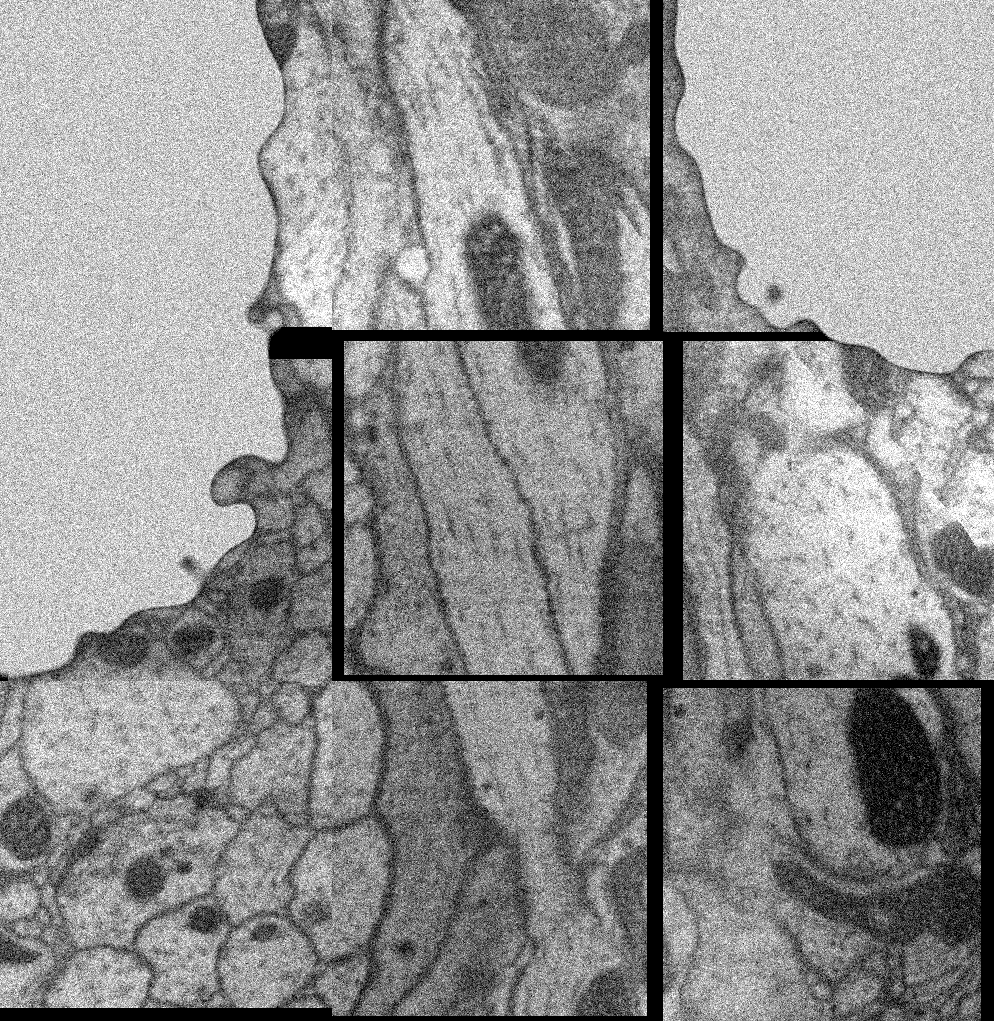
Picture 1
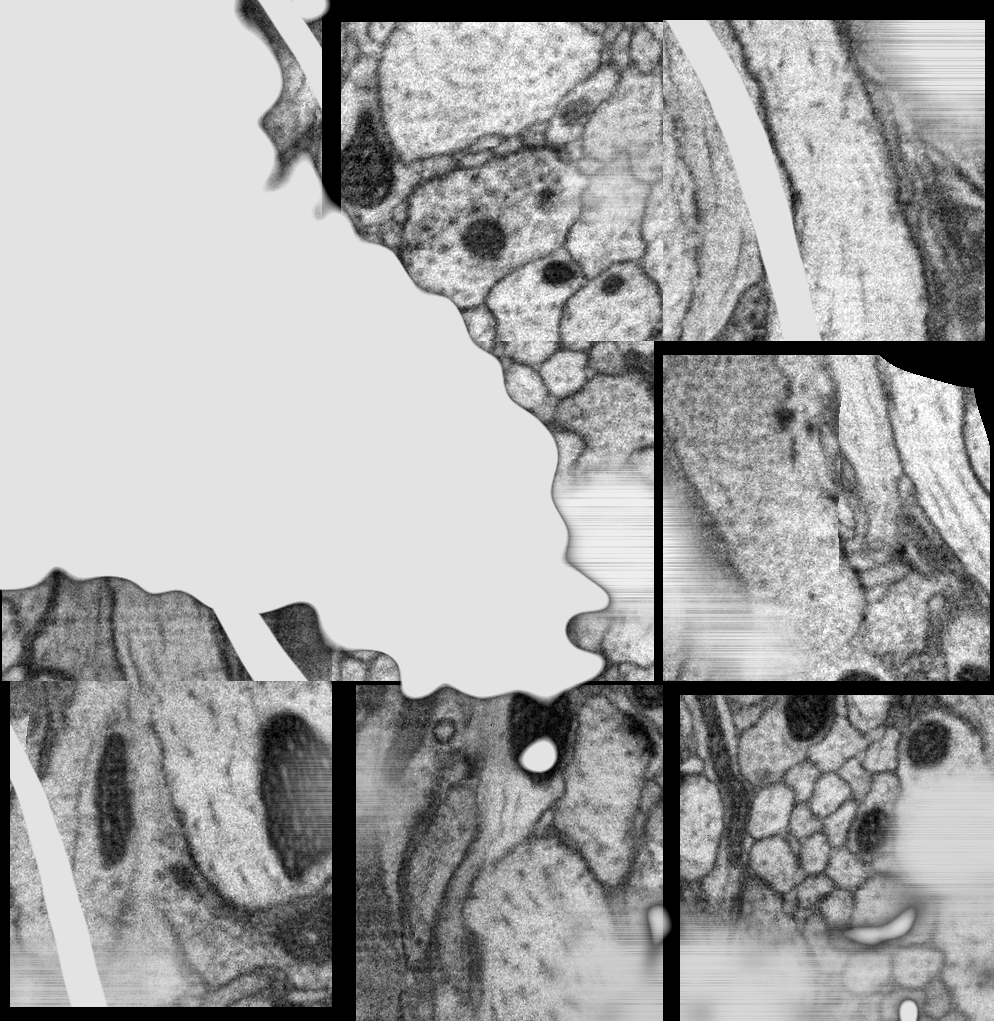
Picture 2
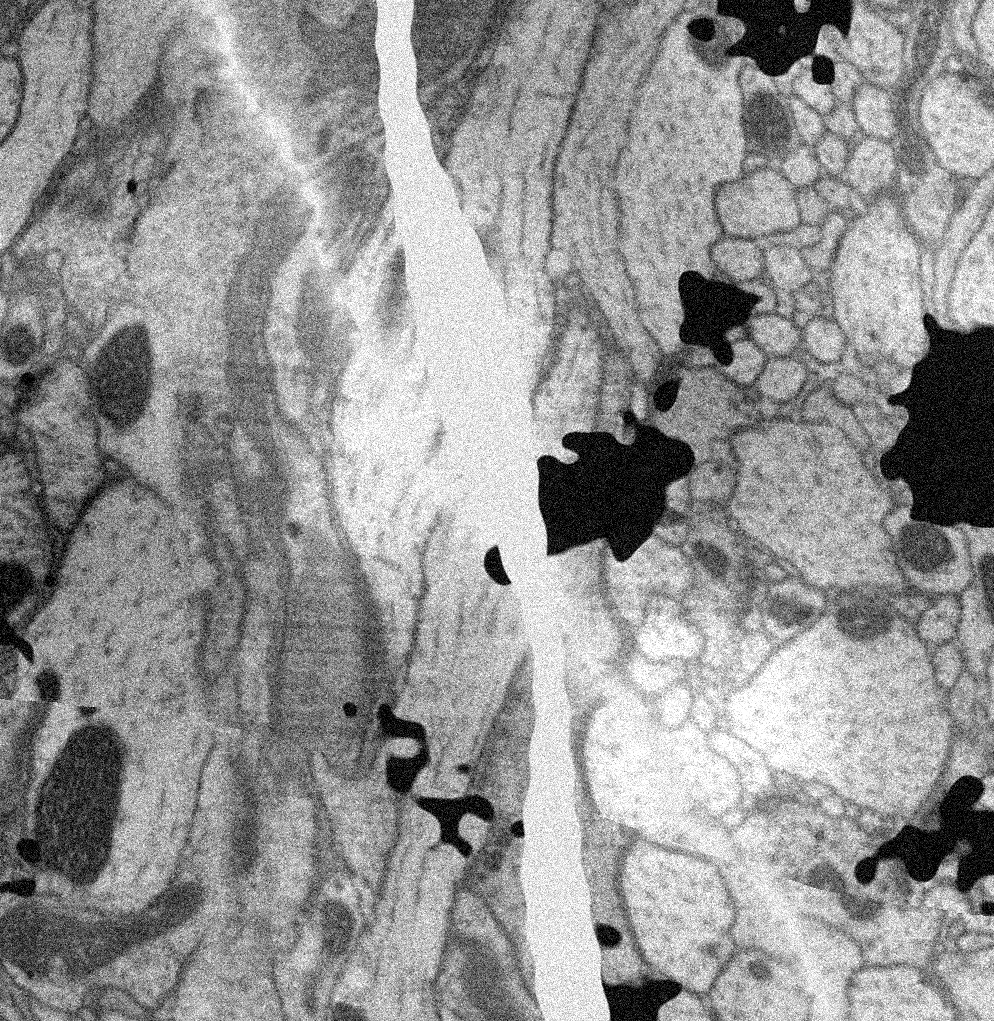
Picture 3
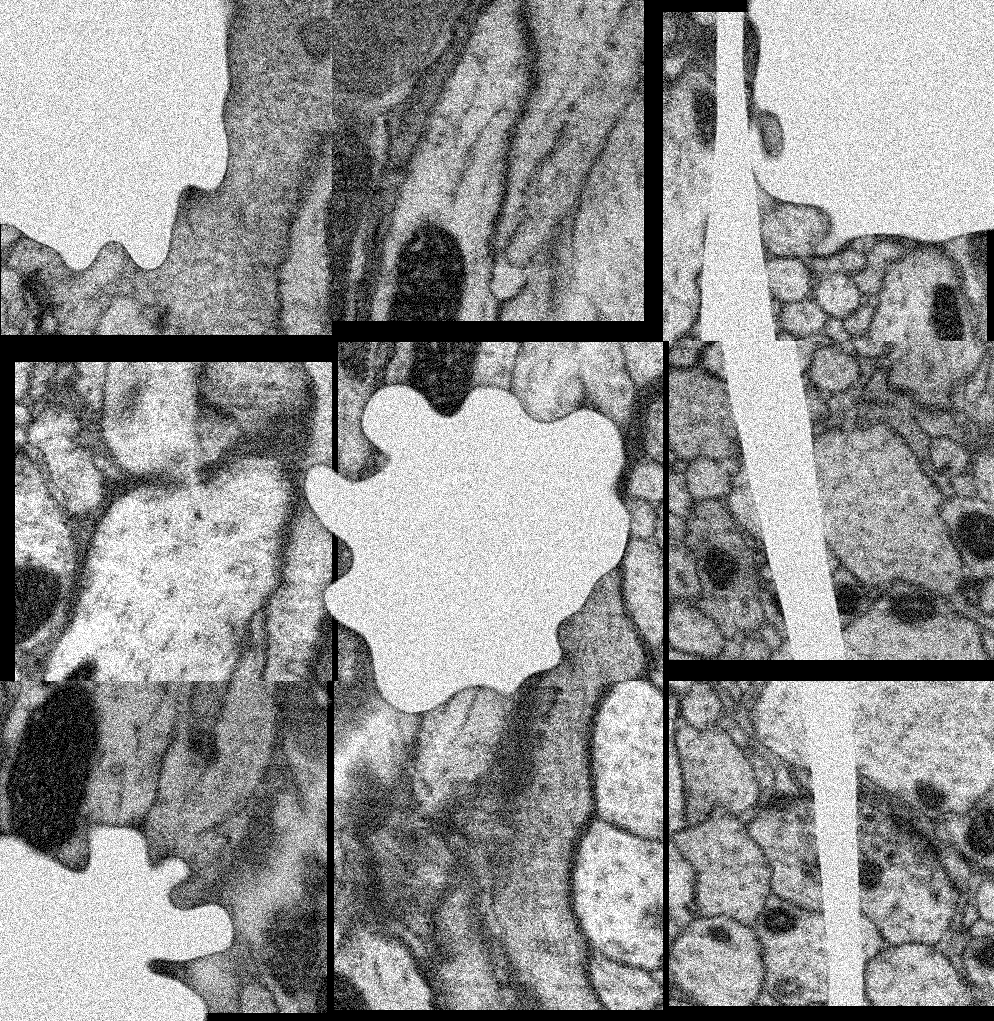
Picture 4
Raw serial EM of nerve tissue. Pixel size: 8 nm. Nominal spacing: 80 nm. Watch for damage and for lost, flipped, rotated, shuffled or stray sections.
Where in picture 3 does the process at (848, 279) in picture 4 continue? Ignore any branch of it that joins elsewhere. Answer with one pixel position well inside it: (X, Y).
(788, 266)

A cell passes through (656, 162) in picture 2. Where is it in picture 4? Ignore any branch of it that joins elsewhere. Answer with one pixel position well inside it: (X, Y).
(715, 770)

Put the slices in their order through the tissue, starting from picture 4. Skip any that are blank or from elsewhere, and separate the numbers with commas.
4, 1, 3, 2

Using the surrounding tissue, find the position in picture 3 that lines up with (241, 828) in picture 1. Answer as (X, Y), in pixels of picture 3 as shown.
(732, 835)

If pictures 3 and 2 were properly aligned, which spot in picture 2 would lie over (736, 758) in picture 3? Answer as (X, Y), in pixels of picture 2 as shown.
(583, 107)

